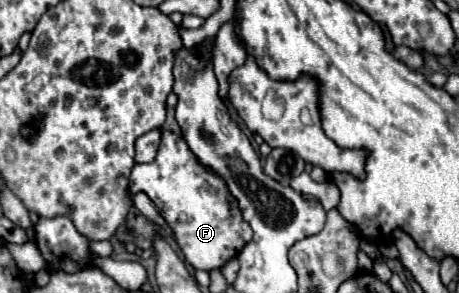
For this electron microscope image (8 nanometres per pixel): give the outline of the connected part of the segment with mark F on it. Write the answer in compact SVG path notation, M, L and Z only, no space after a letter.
M162 131L162 143L156 159L148 165L134 165L130 173L130 191L144 191L156 205L158 213L166 219L168 227L172 229L186 261L194 269L220 269L224 263L228 263L232 257L240 253L240 249L252 239L252 229L246 221L242 221L240 211L234 205L234 199L230 197L224 181L210 173L206 167L202 167L196 157L190 153L188 145L180 135L174 135L170 131Z

